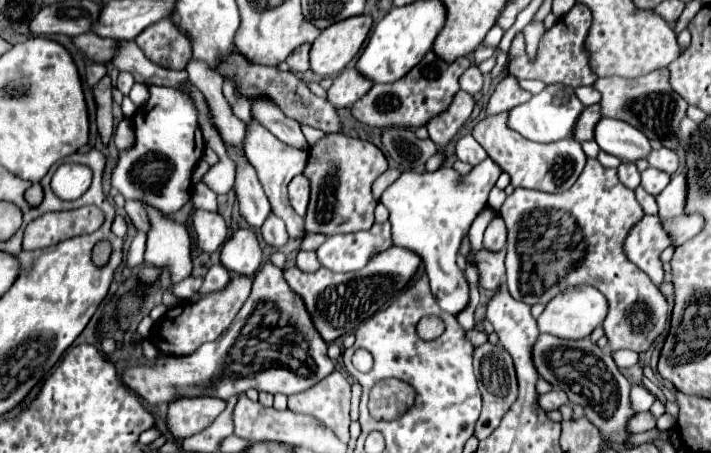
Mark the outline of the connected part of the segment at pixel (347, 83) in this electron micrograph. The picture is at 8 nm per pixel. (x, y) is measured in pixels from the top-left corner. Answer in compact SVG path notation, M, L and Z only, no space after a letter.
M356 67L344 69L336 79L334 85L328 89L328 101L334 107L350 107L354 101L364 97L374 83L364 77Z

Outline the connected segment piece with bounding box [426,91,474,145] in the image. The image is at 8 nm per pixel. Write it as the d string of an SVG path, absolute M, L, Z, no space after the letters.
M458 91L452 105L426 123L430 139L436 145L448 145L448 141L458 133L458 129L470 117L472 107L474 107L474 99L470 97L470 93Z

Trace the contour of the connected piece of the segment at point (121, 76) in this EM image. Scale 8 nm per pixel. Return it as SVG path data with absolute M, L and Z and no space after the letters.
M120 71L120 73L118 73L118 79L116 79L116 87L118 87L124 95L128 95L128 91L132 89L132 85L134 85L134 77L132 77L128 71Z

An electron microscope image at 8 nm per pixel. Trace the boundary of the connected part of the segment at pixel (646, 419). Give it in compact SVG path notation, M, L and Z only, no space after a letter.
M646 411L646 413L636 413L636 417L632 417L632 423L630 423L630 429L634 433L642 433L642 431L650 431L656 427L656 417Z

